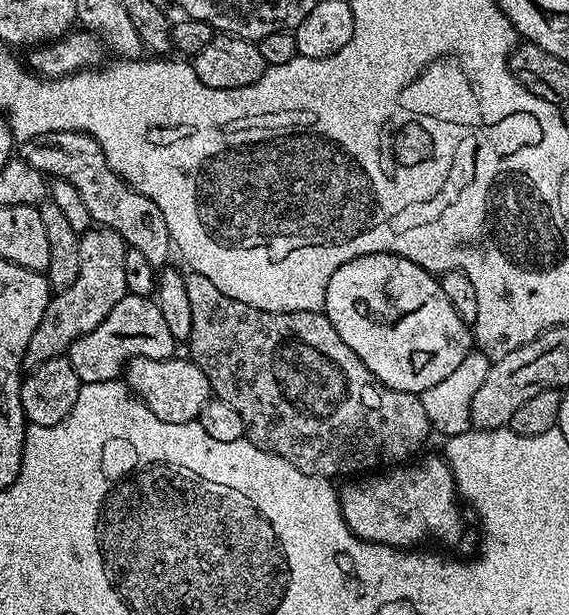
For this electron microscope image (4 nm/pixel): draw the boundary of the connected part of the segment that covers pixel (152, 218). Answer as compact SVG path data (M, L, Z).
M46 131L42 135L34 135L19 142L18 157L49 178L57 177L70 183L70 187L76 188L78 195L82 195L82 203L86 203L86 211L90 211L93 222L105 229L113 229L129 249L140 252L151 265L164 267L169 264L168 256L173 256L174 246L168 236L166 218L162 216L162 211L154 204L154 199L146 199L146 195L142 195L137 189L132 189L112 170L110 163L106 163L102 147L90 134L78 131Z

